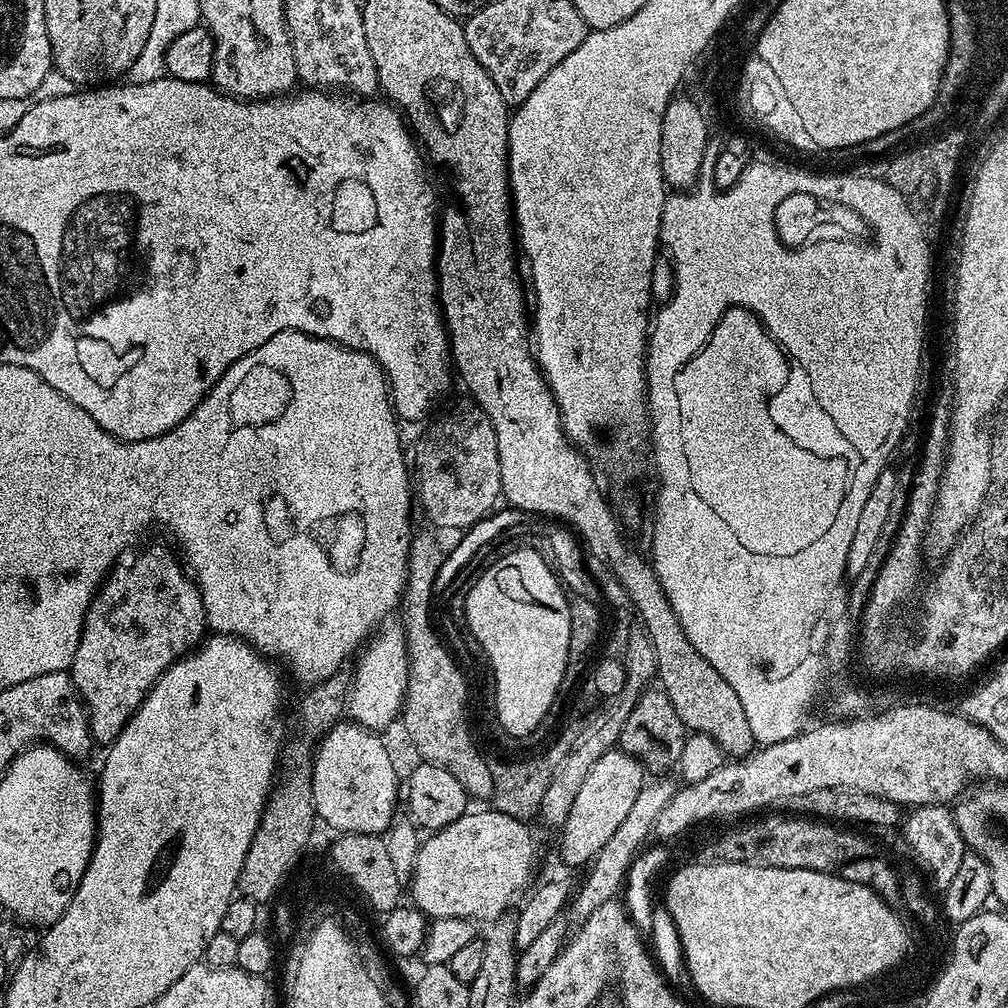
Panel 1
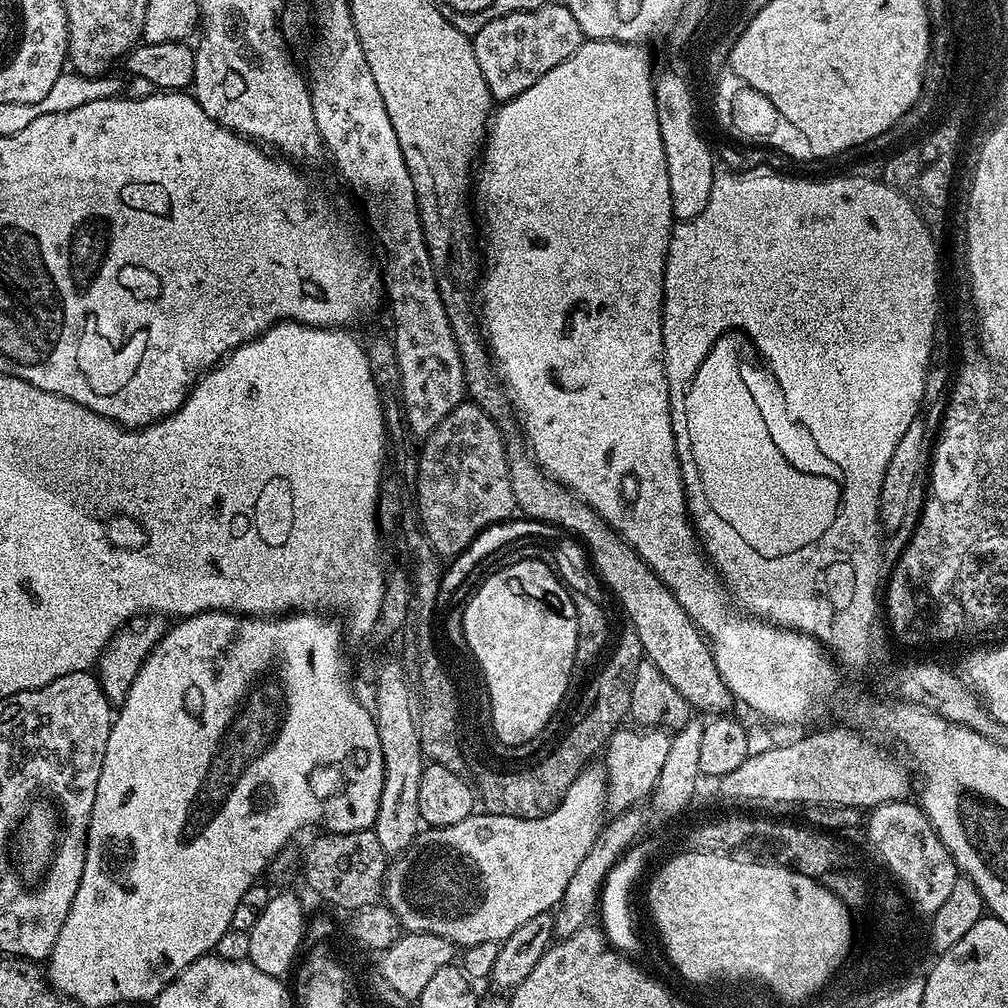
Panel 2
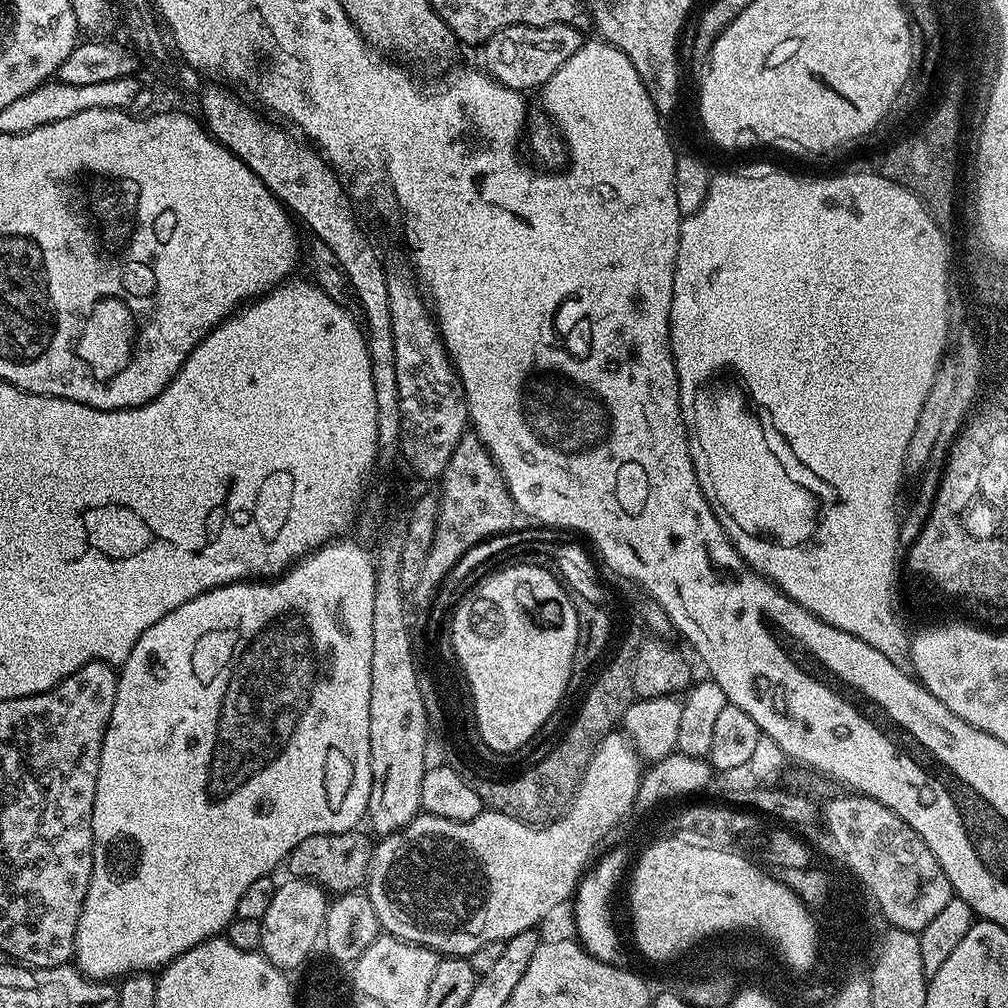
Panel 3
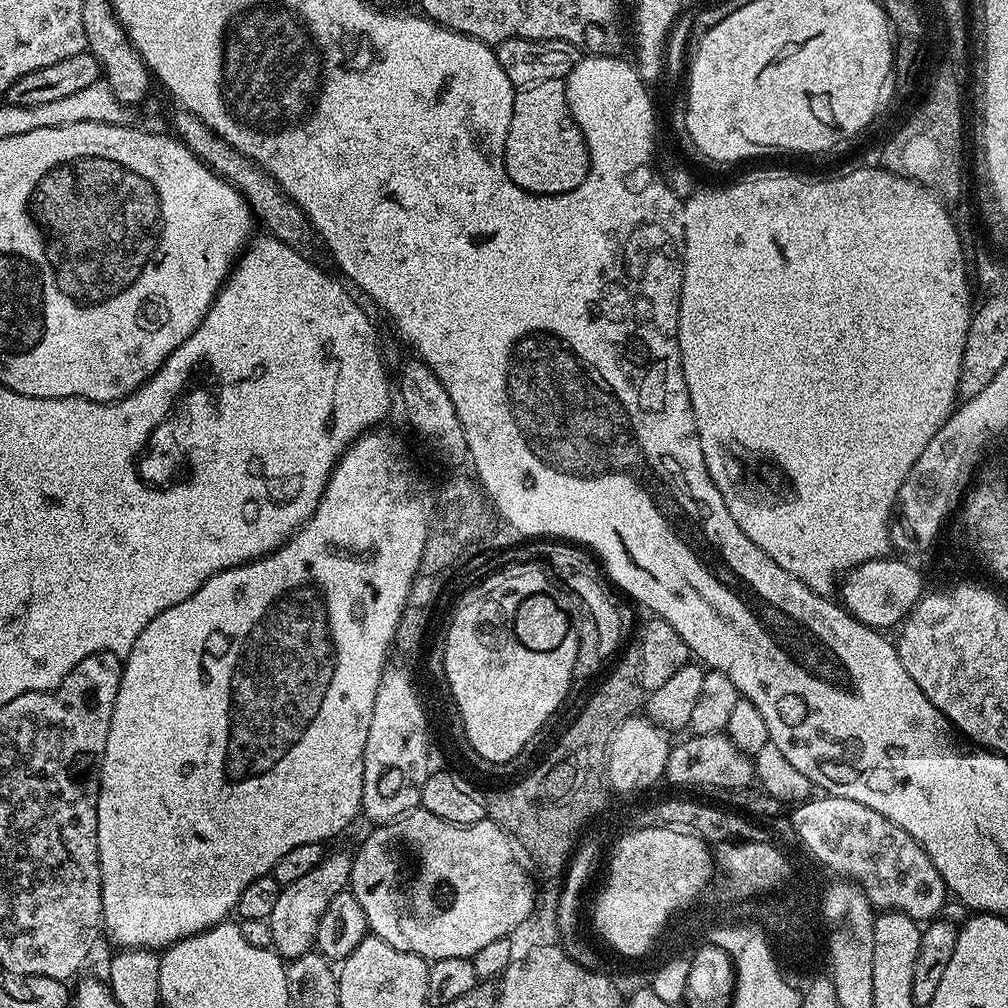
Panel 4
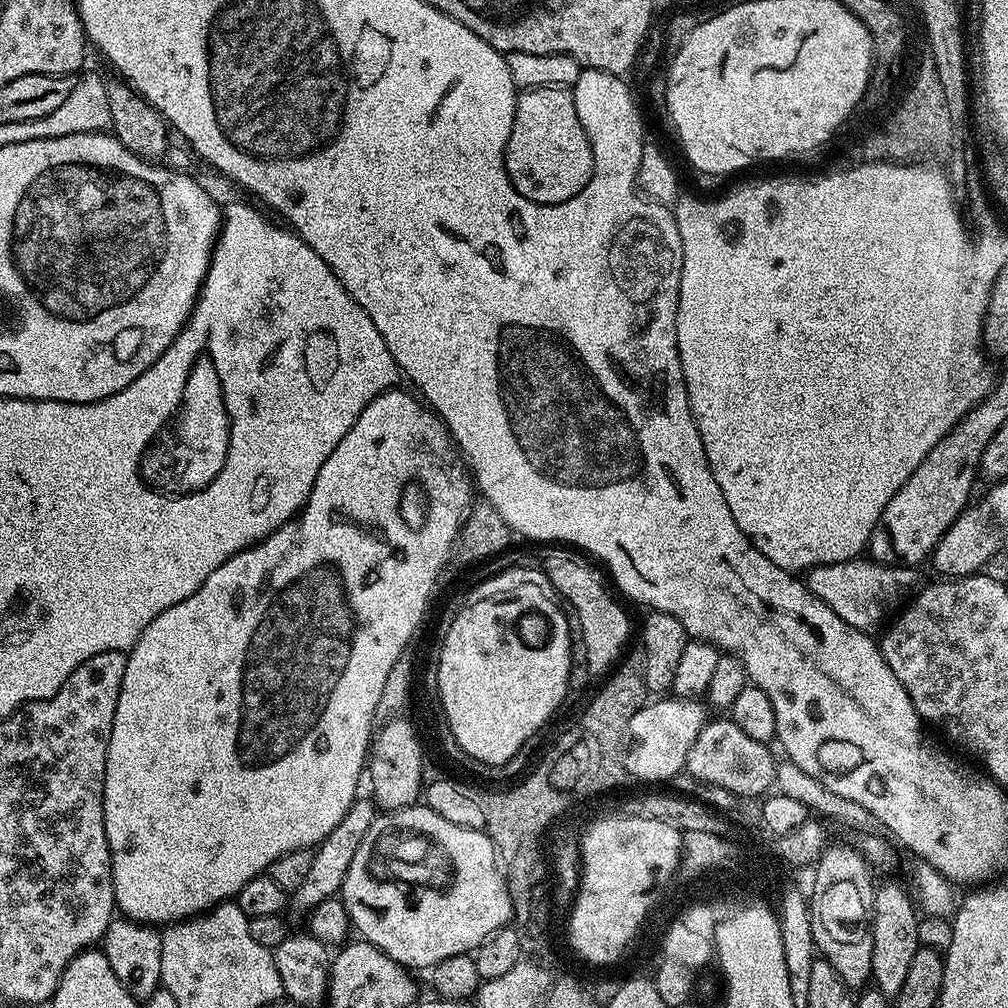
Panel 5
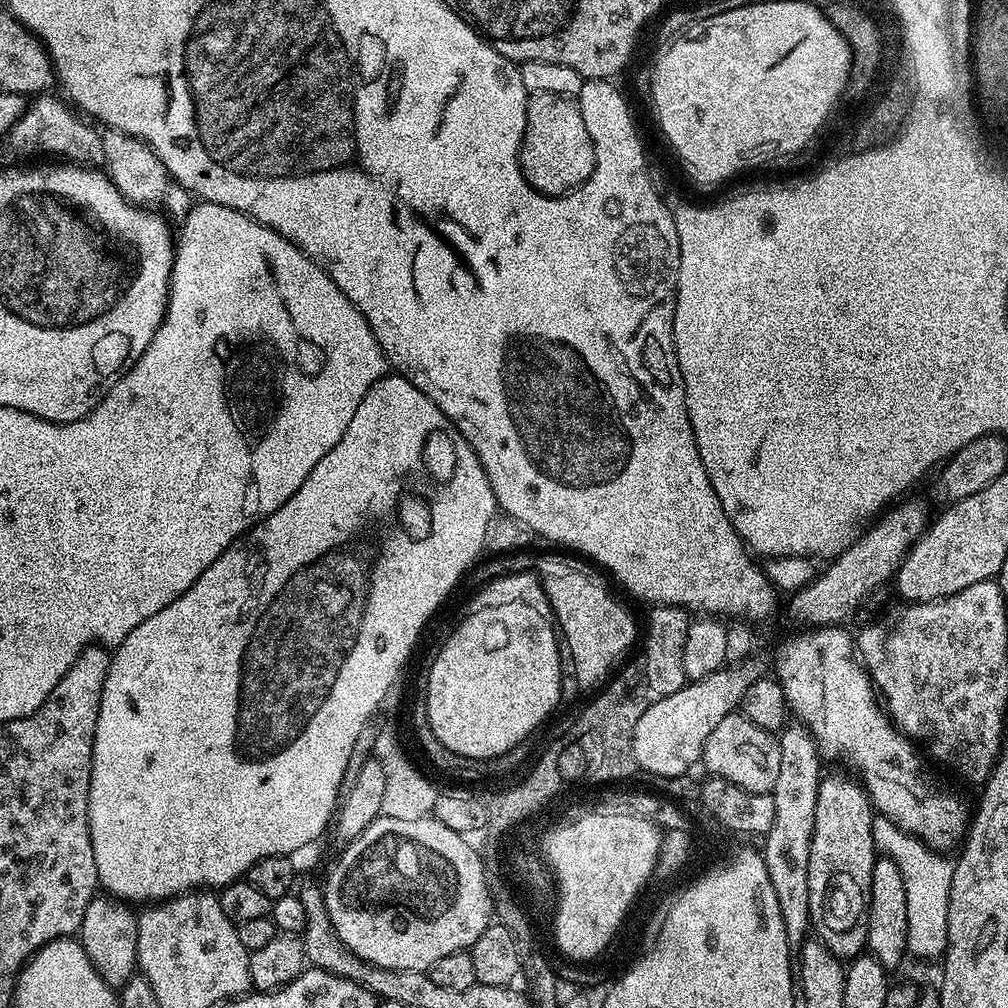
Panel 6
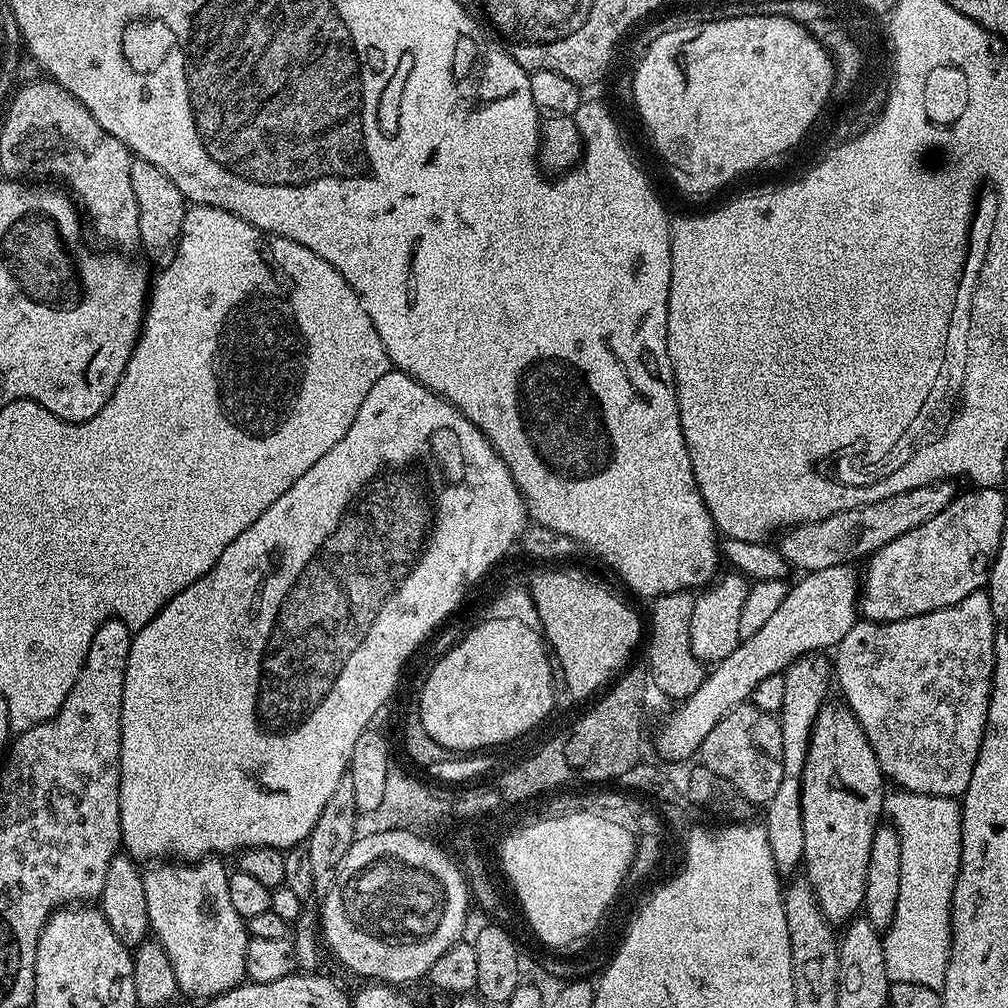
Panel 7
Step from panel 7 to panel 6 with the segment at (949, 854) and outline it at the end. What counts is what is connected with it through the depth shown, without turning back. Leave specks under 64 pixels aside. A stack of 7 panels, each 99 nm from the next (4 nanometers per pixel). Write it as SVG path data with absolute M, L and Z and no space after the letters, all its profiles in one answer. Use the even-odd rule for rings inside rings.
M877 815L872 821L872 837L876 843L877 853L888 856L898 866L902 882L906 886L906 942L911 955L921 956L924 960L943 957L948 946L948 911L950 910L950 882L952 881L953 861L947 860L943 851L931 848L919 836L911 836L894 821Z

